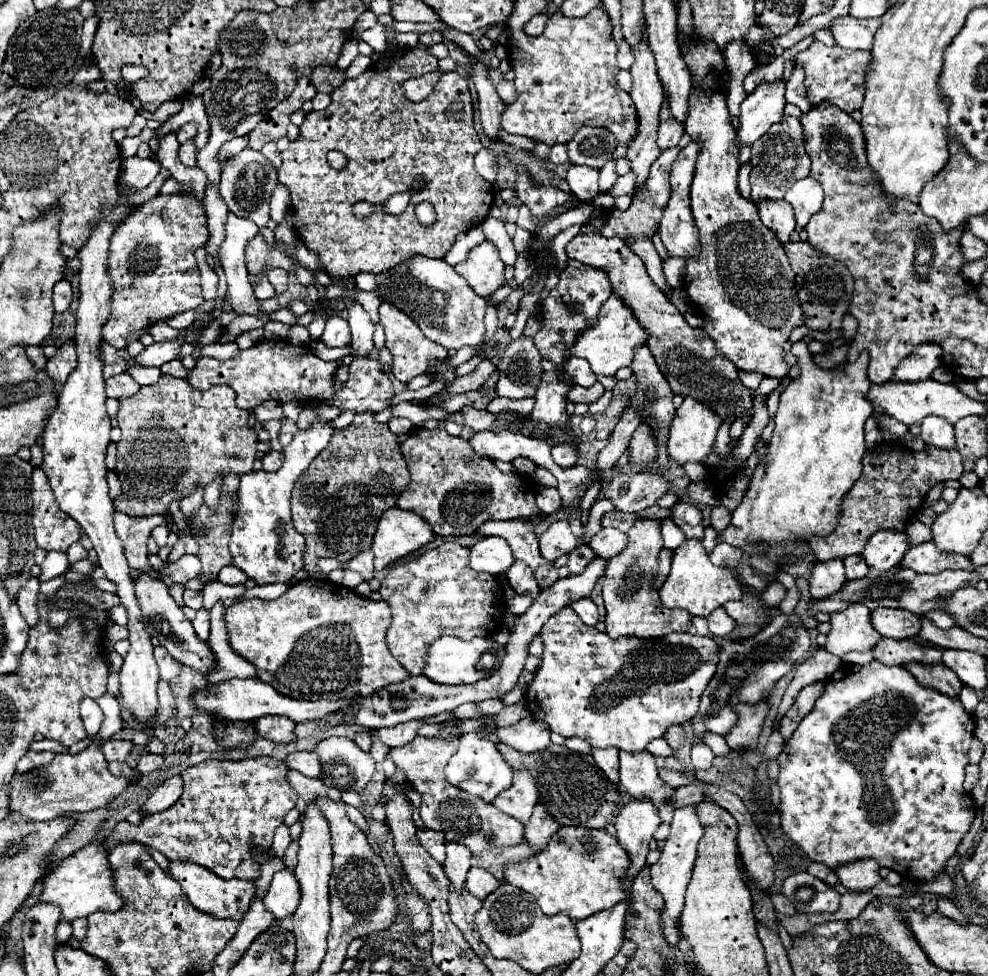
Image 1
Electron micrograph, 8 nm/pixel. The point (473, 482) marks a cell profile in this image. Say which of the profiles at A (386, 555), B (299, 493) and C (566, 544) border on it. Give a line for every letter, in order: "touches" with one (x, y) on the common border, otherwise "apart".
A: touches (419, 516)
B: touches (407, 470)
C: apart

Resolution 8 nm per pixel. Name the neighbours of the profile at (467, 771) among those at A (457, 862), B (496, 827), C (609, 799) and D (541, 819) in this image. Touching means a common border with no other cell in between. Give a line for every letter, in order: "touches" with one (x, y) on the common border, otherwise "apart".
A: apart
B: touches (454, 784)
C: touches (503, 757)
D: apart

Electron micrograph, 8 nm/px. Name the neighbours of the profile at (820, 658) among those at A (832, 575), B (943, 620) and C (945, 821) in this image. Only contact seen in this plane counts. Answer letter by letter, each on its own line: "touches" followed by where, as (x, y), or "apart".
A: apart
B: apart
C: touches (832, 672)

